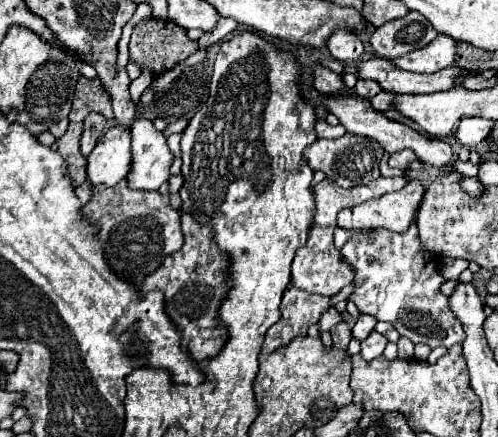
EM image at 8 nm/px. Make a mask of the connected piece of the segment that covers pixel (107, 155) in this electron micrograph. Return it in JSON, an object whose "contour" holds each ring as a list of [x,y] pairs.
{"contour":[[[113,126],[103,134],[93,152],[87,156],[87,182],[93,188],[99,184],[115,186],[121,178],[127,176],[131,162],[129,144],[131,132],[123,130],[123,126]]]}

